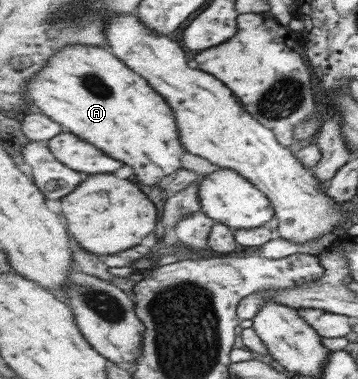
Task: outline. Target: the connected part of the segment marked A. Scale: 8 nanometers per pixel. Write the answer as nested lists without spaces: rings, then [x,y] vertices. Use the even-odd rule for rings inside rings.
[[[73,45],[53,56],[49,66],[36,74],[30,84],[30,99],[41,112],[65,126],[82,140],[98,146],[108,156],[131,166],[137,180],[146,186],[161,186],[170,177],[182,171],[182,156],[186,148],[180,140],[174,109],[146,77],[134,72],[108,48]]]

